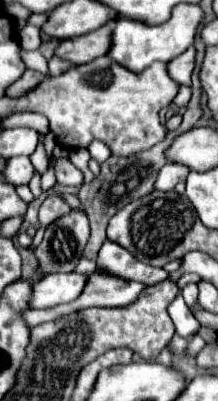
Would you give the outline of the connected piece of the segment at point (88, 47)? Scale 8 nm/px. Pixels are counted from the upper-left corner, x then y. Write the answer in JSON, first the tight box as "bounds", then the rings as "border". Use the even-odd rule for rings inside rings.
{"bounds":[54,24,112,64],"border":[[[104,24],[102,28],[76,36],[76,38],[66,38],[58,44],[54,50],[54,56],[68,60],[72,64],[86,64],[92,62],[98,56],[104,56],[106,50],[110,48],[110,34],[112,34],[112,24]]]}

